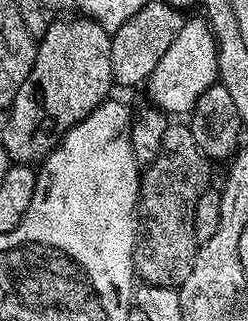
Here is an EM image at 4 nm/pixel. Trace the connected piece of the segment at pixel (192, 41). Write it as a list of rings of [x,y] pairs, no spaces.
[[[187,18],[183,22],[180,33],[176,33],[176,41],[168,45],[168,53],[160,57],[160,65],[150,75],[144,84],[144,90],[150,94],[149,101],[163,113],[170,111],[193,112],[196,101],[204,89],[218,82],[218,50],[214,35],[210,32],[205,18]]]

